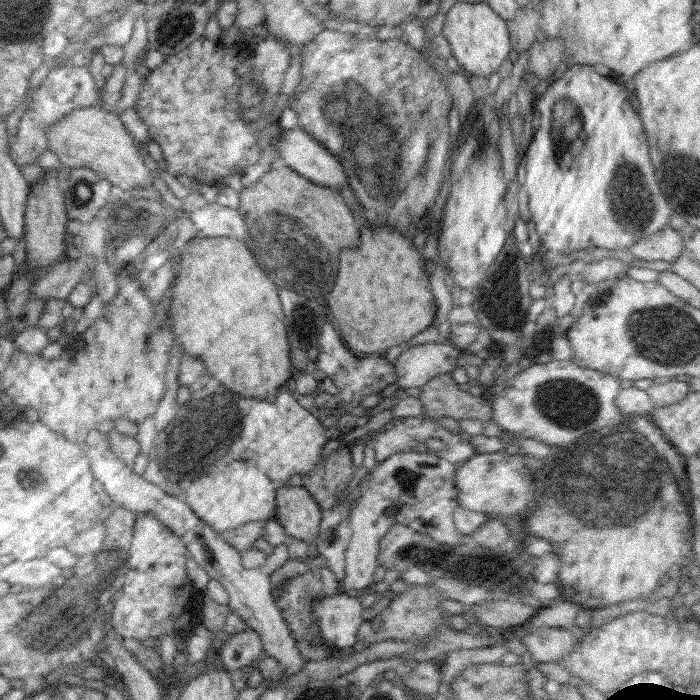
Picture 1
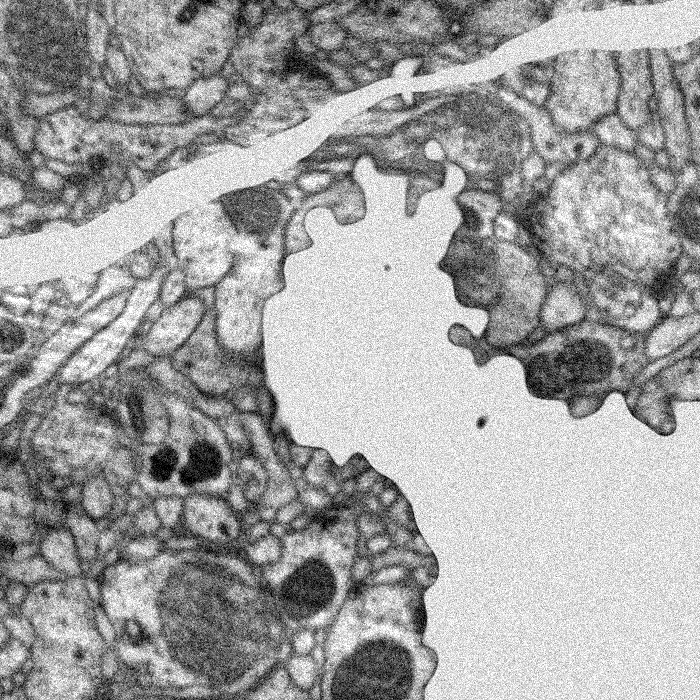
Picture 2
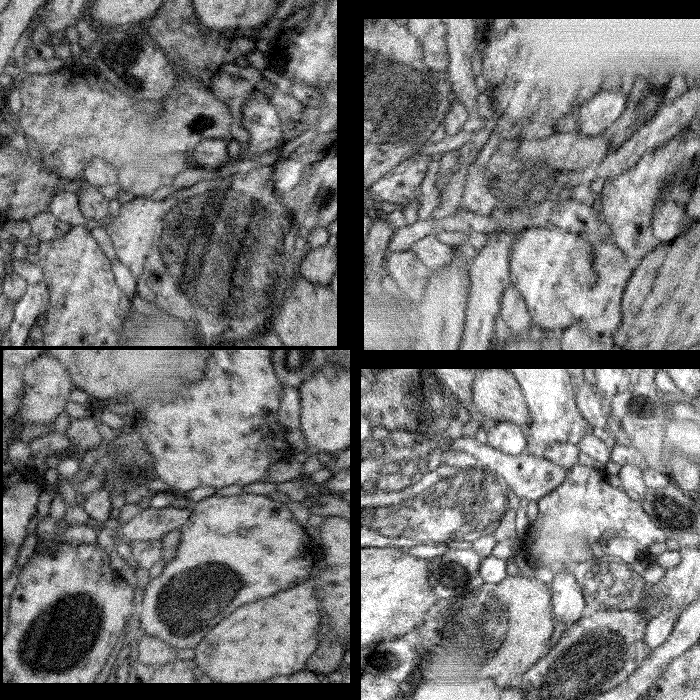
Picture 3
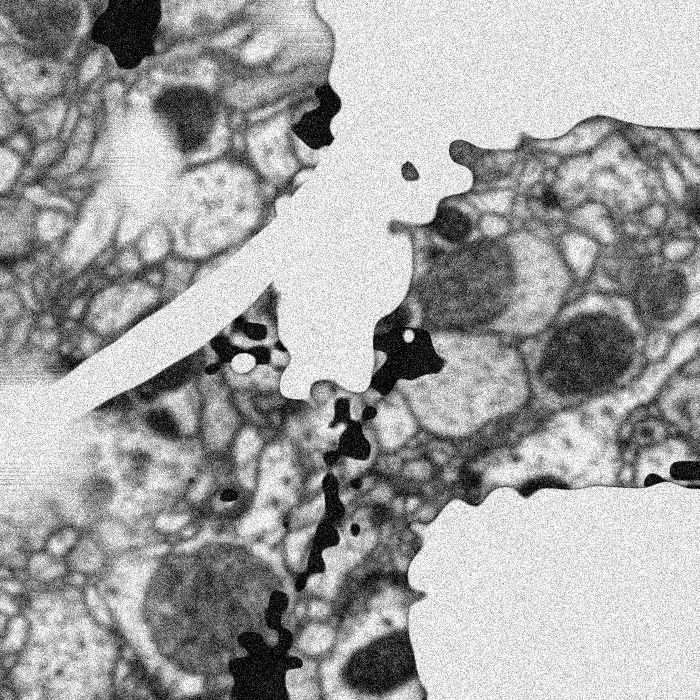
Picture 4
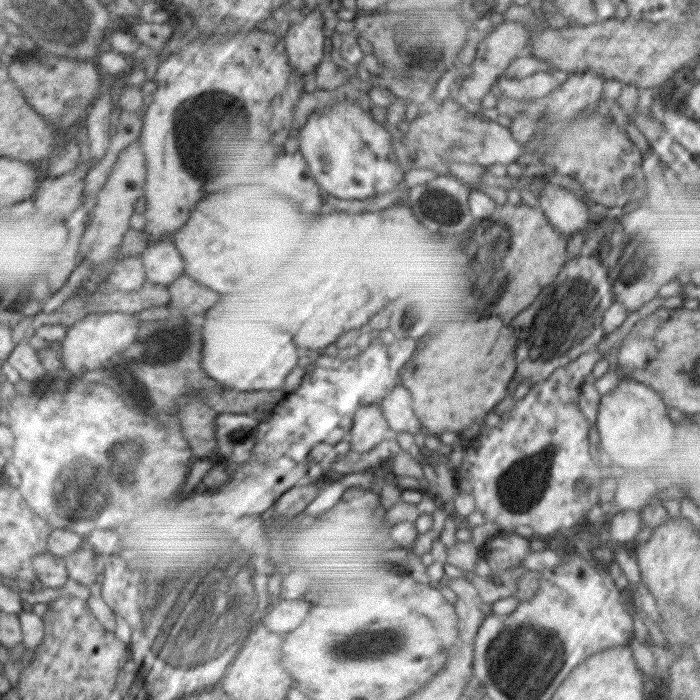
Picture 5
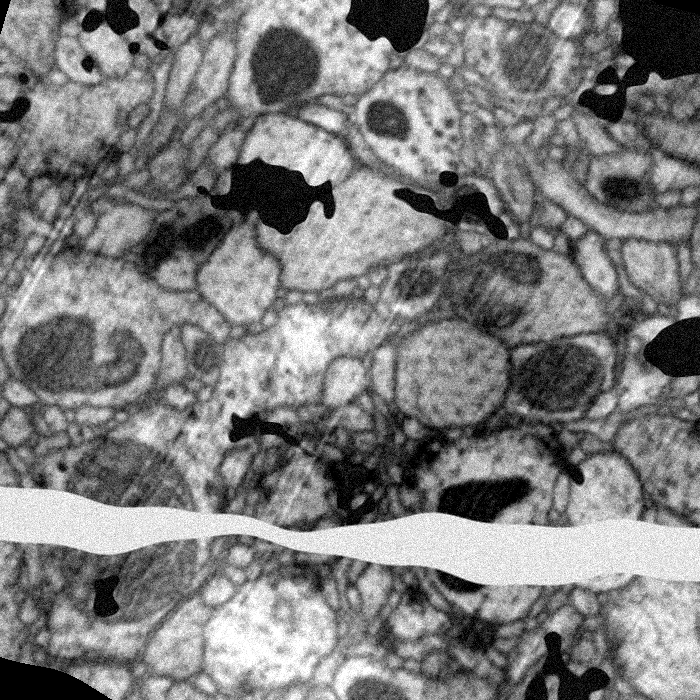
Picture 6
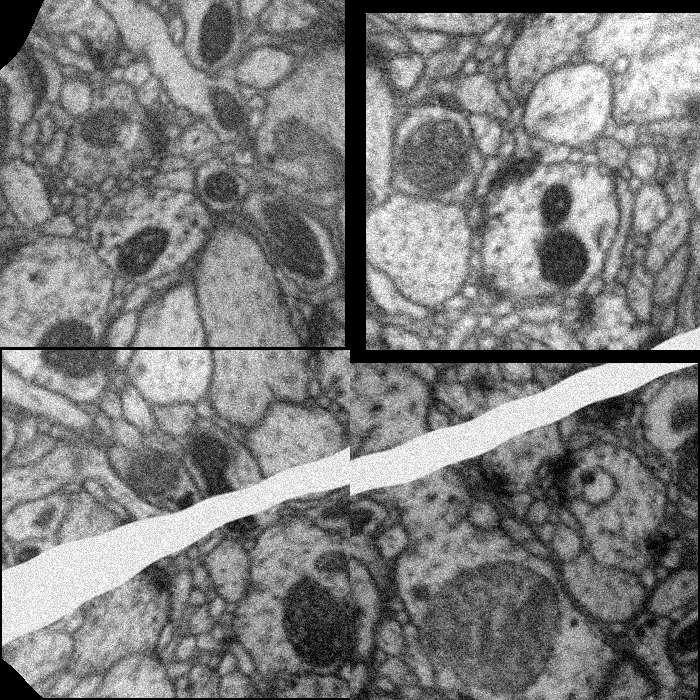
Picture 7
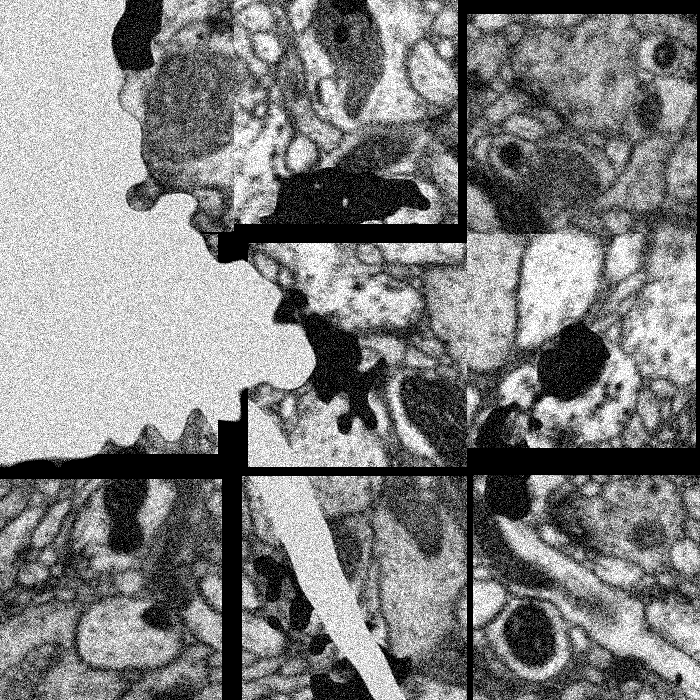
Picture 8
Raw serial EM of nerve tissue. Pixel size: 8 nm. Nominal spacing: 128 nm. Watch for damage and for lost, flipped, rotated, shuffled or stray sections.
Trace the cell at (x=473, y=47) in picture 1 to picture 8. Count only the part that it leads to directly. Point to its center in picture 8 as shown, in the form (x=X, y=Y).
(x=119, y=633)

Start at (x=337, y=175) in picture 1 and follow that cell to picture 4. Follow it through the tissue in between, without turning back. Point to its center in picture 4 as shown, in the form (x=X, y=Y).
(x=577, y=250)

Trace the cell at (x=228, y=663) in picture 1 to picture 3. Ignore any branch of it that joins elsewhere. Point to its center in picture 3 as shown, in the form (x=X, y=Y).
(x=408, y=275)

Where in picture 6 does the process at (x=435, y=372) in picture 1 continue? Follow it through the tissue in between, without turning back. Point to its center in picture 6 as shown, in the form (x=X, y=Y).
(x=381, y=376)

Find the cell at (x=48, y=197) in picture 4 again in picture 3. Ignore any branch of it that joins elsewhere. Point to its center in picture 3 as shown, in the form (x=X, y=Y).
(x=433, y=254)

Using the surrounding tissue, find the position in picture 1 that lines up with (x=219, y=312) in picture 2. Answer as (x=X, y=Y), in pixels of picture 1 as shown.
(x=296, y=479)

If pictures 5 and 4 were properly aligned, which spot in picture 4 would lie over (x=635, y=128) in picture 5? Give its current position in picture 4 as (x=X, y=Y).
(x=658, y=157)

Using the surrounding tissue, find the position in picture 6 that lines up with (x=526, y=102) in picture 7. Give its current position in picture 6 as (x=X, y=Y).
(x=615, y=444)

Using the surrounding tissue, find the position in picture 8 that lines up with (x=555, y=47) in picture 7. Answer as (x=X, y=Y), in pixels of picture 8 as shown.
(x=146, y=684)

